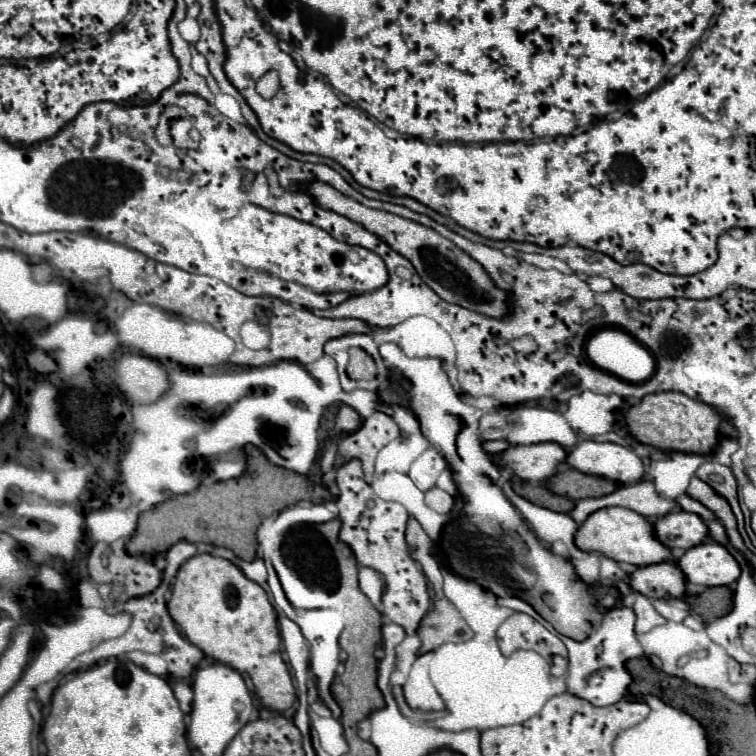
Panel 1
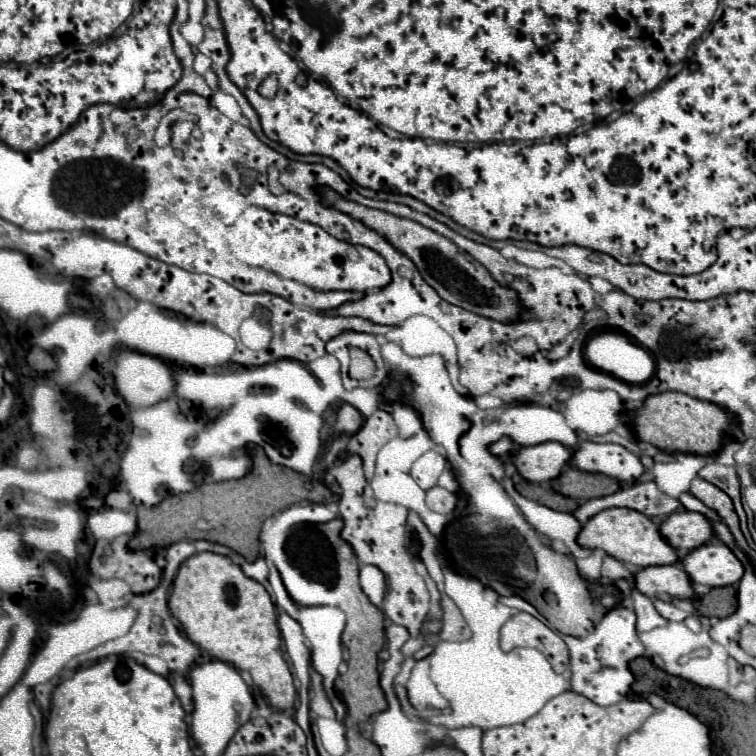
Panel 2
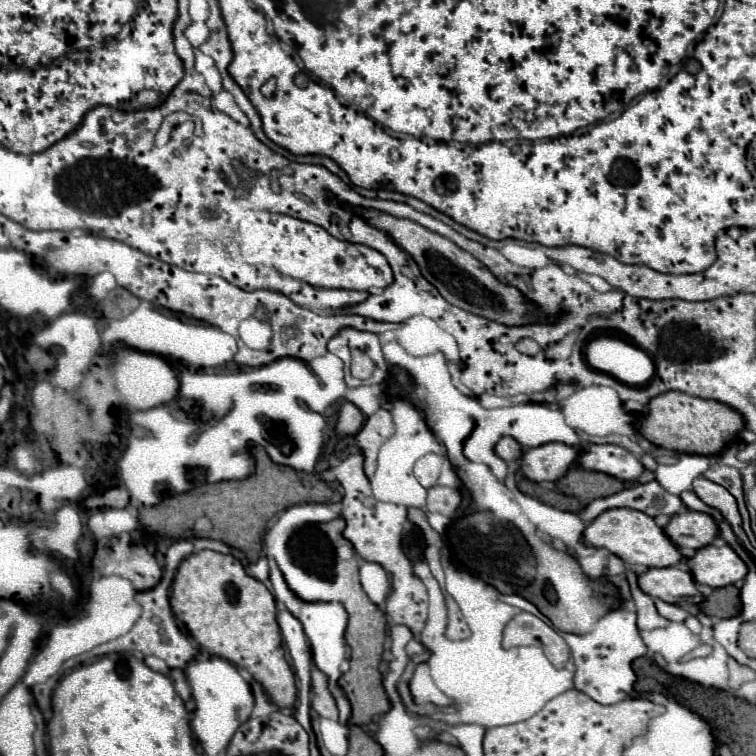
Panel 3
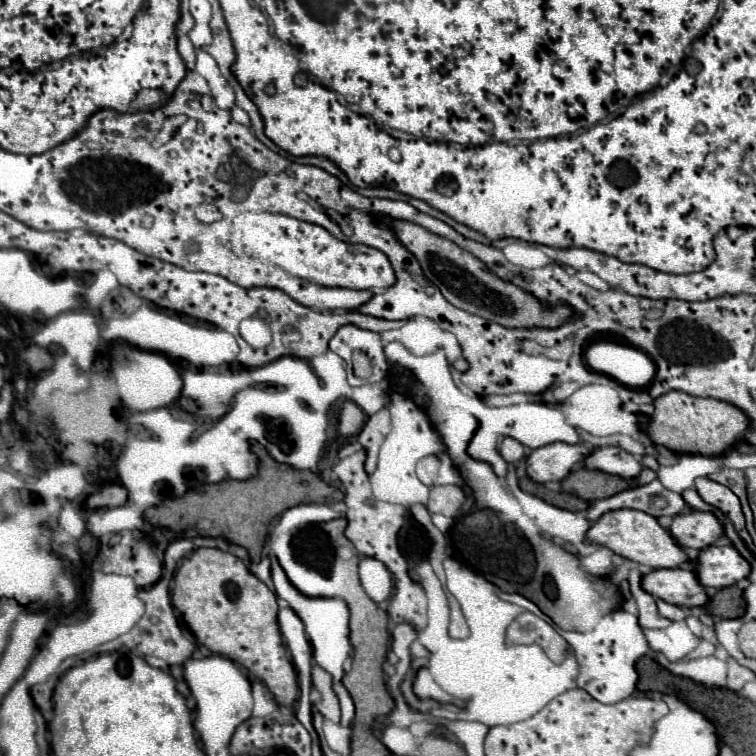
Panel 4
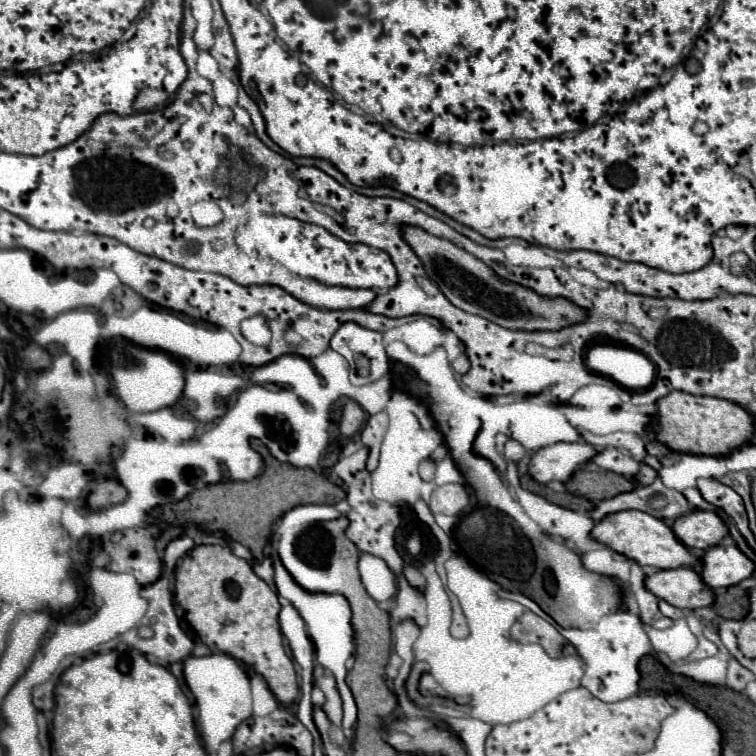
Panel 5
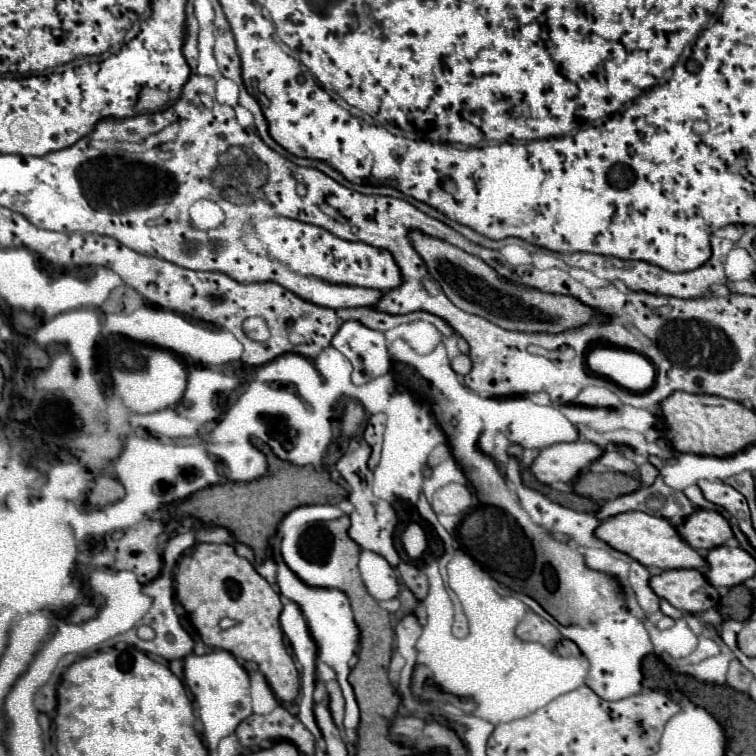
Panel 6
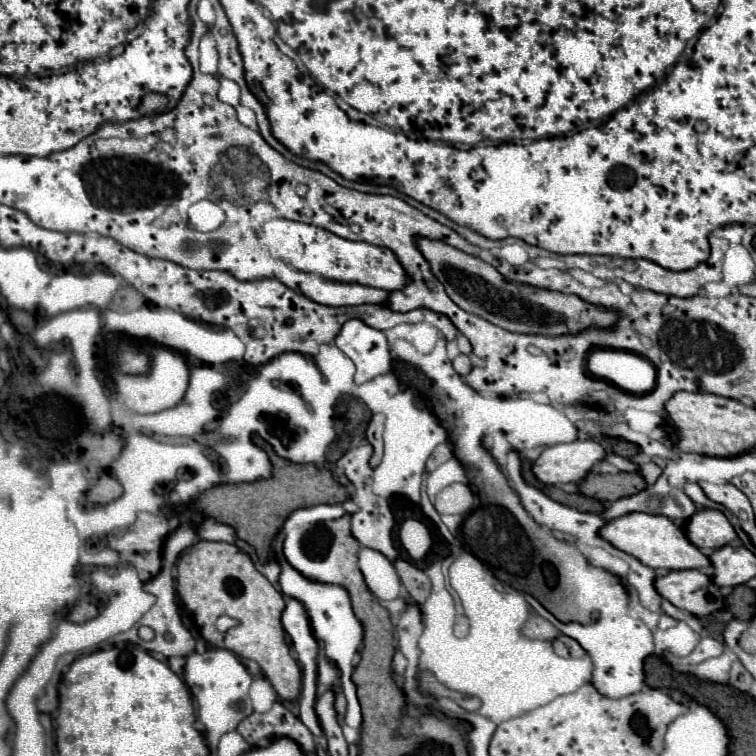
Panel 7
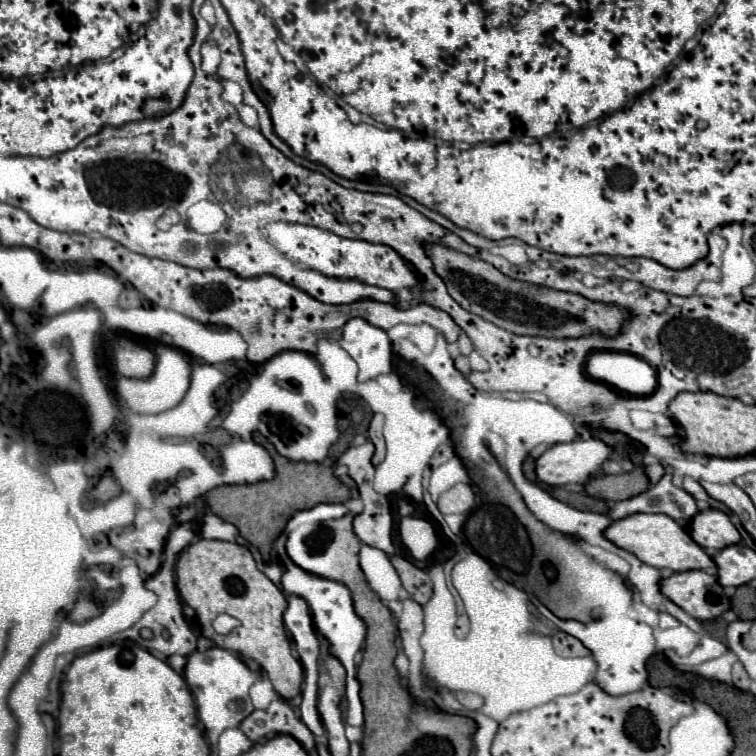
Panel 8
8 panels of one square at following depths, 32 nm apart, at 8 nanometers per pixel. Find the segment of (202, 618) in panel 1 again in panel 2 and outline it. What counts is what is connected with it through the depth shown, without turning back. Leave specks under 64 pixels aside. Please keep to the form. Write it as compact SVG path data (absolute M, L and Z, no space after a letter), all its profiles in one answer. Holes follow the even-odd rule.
M200 552L184 560L170 592L170 610L184 626L186 636L212 658L250 672L254 684L262 688L270 706L278 710L294 706L296 688L282 652L276 606L266 588L248 578L228 556Z

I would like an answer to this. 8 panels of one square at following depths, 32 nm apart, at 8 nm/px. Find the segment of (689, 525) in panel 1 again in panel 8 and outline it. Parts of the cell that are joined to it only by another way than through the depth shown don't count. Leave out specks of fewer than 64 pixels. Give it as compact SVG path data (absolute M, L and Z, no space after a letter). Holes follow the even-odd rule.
M702 510L692 518L690 536L706 550L722 550L726 546L738 544L742 540L736 526L730 522L728 514L722 510Z

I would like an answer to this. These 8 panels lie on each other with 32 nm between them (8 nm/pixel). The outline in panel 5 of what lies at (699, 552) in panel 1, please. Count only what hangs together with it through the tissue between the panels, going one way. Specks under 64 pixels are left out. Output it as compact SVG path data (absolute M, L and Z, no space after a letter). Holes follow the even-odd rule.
M734 544L708 548L702 556L702 580L710 588L728 588L754 574L754 562Z

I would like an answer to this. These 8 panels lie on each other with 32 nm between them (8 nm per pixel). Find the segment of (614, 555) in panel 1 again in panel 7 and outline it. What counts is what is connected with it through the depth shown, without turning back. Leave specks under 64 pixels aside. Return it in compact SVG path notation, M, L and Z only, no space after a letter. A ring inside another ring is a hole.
M632 512L628 516L620 516L616 520L606 522L606 526L600 530L600 536L604 540L608 540L612 546L616 546L618 550L632 554L634 558L638 558L642 564L646 564L650 568L666 568L666 570L696 568L696 570L712 572L710 558L704 556L700 552L700 548L696 548L688 540L684 530L680 526L676 526L672 520L668 520L668 516L652 516L652 514L644 514L644 512Z

